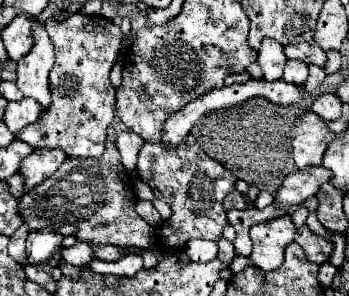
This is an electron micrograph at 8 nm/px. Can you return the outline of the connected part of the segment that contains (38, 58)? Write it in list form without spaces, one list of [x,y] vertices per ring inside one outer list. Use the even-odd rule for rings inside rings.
[[[30,17],[34,45],[28,55],[18,61],[18,79],[16,85],[24,93],[24,97],[34,97],[44,109],[50,105],[50,87],[48,87],[48,71],[54,63],[54,45],[36,17]]]

